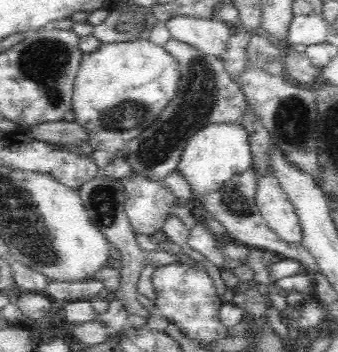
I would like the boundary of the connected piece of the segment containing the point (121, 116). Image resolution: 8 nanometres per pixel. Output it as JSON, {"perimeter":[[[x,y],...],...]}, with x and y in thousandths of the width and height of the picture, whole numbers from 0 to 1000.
{"perimeter":[[[438,111],[299,125],[275,151],[251,153],[240,182],[222,222],[210,310],[222,321],[219,344],[263,375],[257,406],[278,423],[269,435],[275,460],[305,480],[340,443],[370,435],[376,406],[441,361],[518,276],[530,241],[530,185],[482,128],[453,125]]]}

